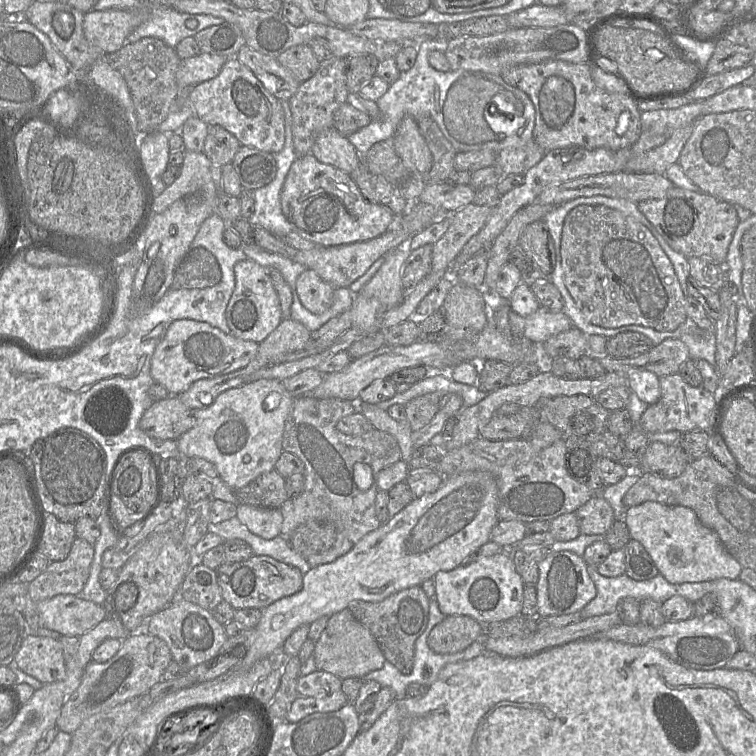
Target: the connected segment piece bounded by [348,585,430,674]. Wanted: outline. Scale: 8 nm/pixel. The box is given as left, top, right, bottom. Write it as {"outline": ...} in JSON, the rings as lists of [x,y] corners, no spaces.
{"outline":[[[421,585],[394,593],[381,602],[352,602],[348,609],[366,626],[377,640],[385,659],[404,674],[412,670],[417,638],[425,631],[429,620],[430,599]]]}

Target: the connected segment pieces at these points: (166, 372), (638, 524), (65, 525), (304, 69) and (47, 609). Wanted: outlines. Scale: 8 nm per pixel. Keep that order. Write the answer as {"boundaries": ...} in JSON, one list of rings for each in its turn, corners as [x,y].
{"boundaries":[[[[173,321],[151,358],[150,374],[170,395],[179,395],[200,379],[217,377],[246,367],[256,356],[259,343],[226,334],[206,322]]],[[[647,501],[625,513],[630,538],[643,545],[659,574],[671,584],[738,579],[743,567],[725,549],[718,534],[704,526],[696,513],[685,506]]],[[[46,513],[45,531],[38,554],[50,562],[63,561],[76,538],[75,523],[62,522],[53,514]]],[[[307,44],[290,47],[276,59],[300,82],[311,78],[318,70],[321,63]]],[[[60,594],[37,604],[40,626],[62,636],[80,637],[107,618],[103,605],[83,599],[80,595]]]]}

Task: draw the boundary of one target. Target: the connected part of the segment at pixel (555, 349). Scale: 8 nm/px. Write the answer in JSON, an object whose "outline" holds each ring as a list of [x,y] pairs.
{"outline":[[[571,327],[569,330],[549,338],[542,343],[544,361],[548,362],[560,357],[578,361],[582,356],[590,354],[588,337],[578,328]]]}

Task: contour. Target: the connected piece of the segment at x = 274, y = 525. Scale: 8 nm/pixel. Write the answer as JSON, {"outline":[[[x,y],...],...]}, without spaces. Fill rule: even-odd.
{"outline":[[[238,504],[236,517],[255,535],[273,539],[281,534],[283,515],[280,508]]]}

